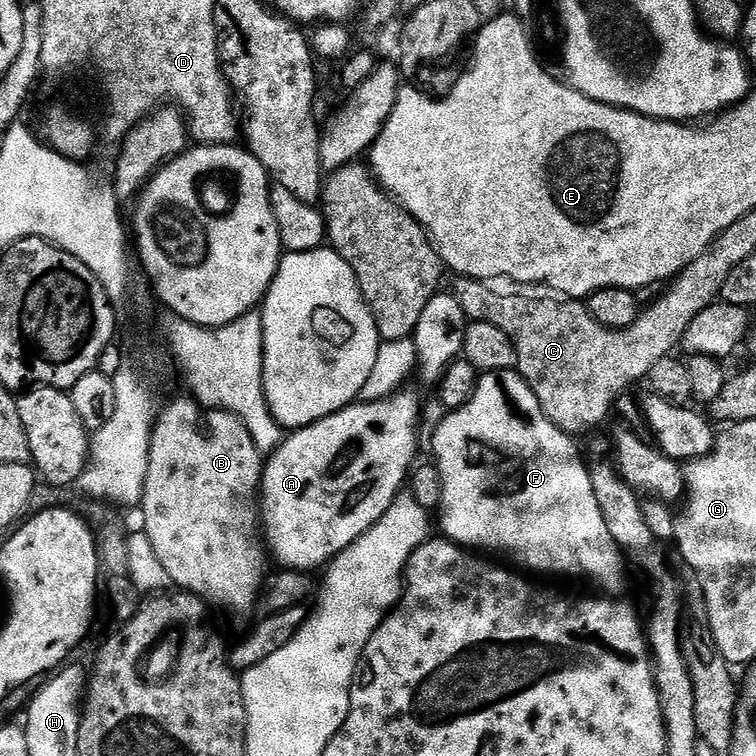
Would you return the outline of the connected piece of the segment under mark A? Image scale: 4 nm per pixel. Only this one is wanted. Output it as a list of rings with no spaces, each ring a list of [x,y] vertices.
[[[396,391],[392,396],[376,403],[353,402],[342,411],[330,414],[310,426],[295,429],[291,434],[285,435],[280,445],[276,447],[276,451],[267,457],[262,481],[262,536],[271,555],[273,557],[276,555],[284,563],[281,565],[285,569],[305,574],[311,573],[313,571],[311,568],[323,569],[339,552],[346,550],[346,546],[353,544],[358,537],[366,534],[366,530],[370,530],[370,526],[377,524],[382,514],[386,514],[386,510],[390,510],[392,503],[401,495],[400,487],[403,484],[405,487],[410,476],[410,469],[417,463],[416,447],[420,444],[420,396],[416,392],[406,391]]]

